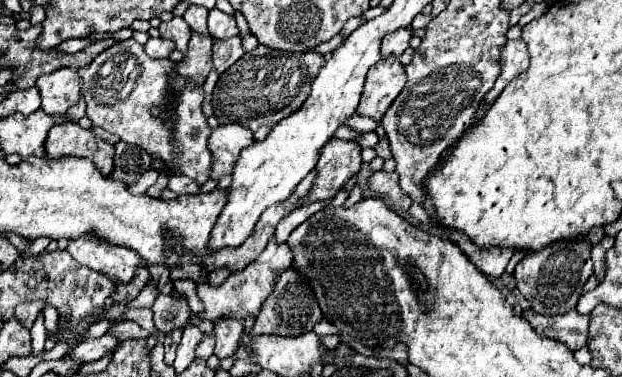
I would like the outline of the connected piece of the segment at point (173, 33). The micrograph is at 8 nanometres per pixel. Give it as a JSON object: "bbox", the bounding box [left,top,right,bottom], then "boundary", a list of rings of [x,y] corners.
{"bbox":[158,18,192,54],"boundary":[[[172,18],[170,22],[162,22],[158,30],[160,30],[160,36],[170,38],[182,54],[188,52],[188,42],[190,42],[190,36],[192,36],[192,28],[186,24],[184,18]]]}

